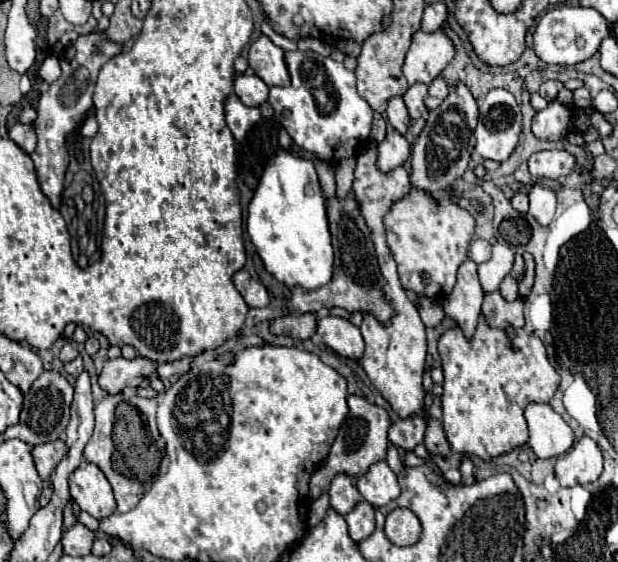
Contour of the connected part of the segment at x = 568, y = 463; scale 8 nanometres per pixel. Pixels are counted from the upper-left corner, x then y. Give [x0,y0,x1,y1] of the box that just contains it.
[556,436,602,486]

